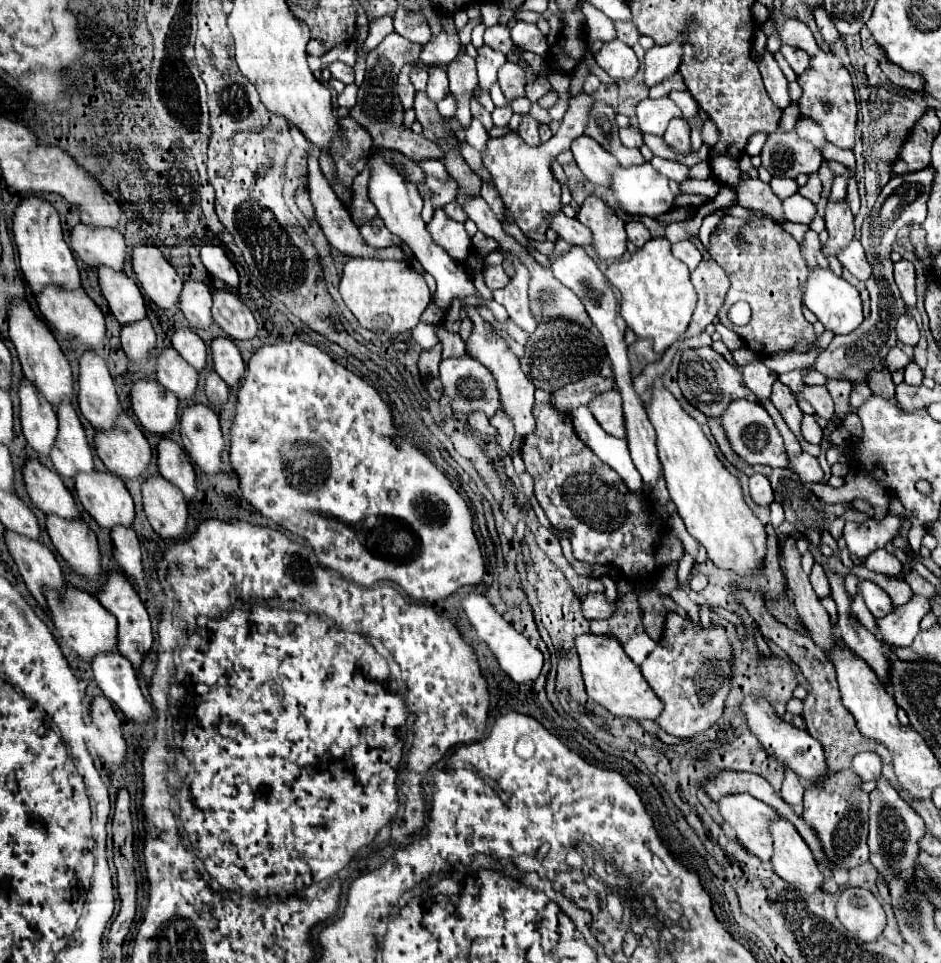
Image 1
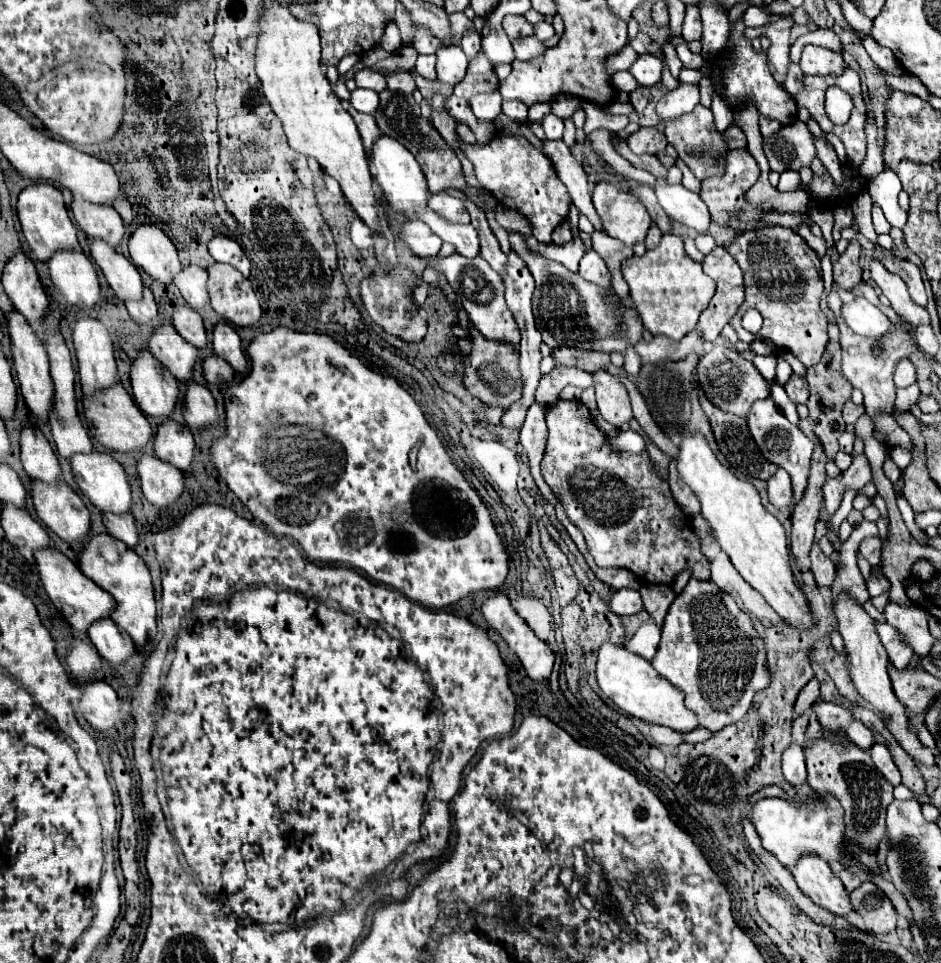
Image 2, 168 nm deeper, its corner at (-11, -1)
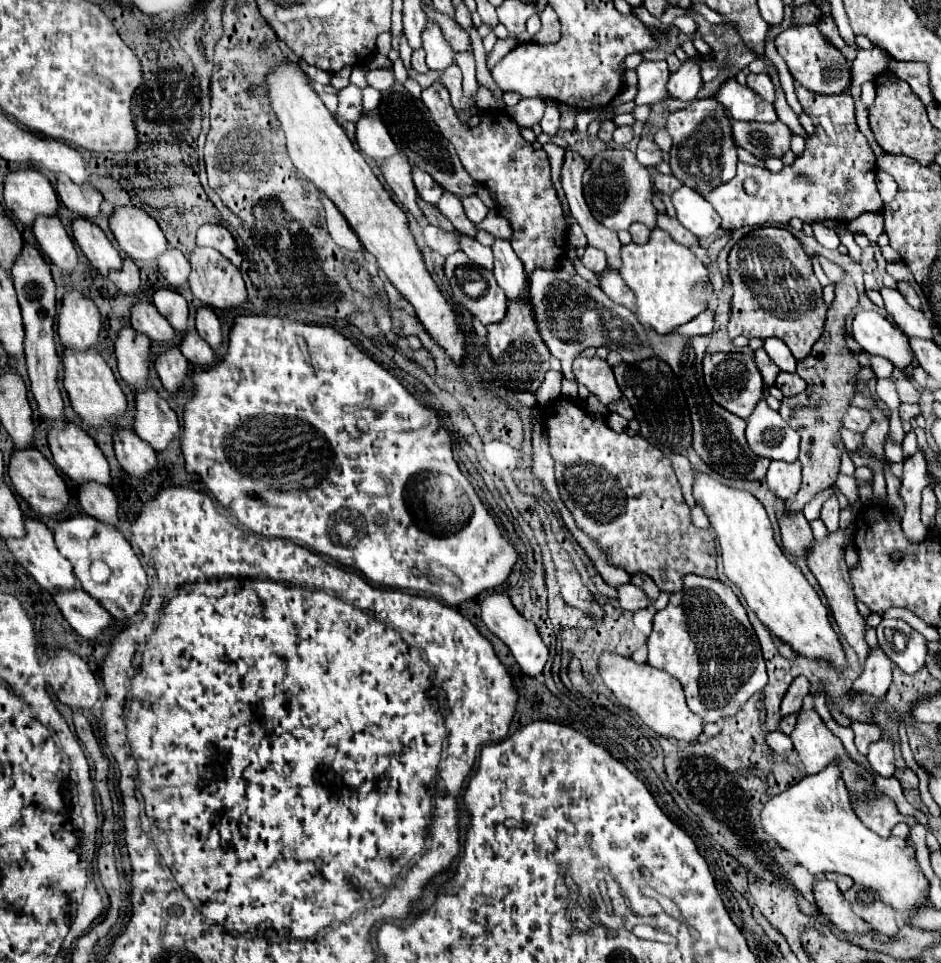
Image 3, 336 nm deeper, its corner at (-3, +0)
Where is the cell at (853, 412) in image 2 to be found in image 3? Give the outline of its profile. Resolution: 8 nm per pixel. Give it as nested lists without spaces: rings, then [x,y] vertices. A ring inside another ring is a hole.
[[[848,407],[846,415],[844,415],[844,427],[850,431],[864,433],[872,423],[874,423],[874,417],[868,411],[858,409],[858,407]]]

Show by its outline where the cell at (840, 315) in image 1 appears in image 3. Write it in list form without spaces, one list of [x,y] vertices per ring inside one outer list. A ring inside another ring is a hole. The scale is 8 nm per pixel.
[[[858,311],[852,323],[852,335],[866,353],[884,357],[898,369],[906,369],[914,361],[904,331],[878,311]]]

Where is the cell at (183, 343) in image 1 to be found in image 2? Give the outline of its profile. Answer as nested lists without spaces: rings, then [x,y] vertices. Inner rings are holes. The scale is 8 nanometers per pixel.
[[[176,308],[174,314],[174,328],[176,332],[188,340],[196,348],[206,348],[206,328],[202,324],[202,316],[192,308]]]

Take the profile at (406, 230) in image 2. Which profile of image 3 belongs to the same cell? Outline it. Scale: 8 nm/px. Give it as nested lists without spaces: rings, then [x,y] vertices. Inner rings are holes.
[[[426,225],[424,227],[424,237],[426,237],[426,245],[440,253],[440,255],[450,255],[450,253],[456,253],[460,251],[460,237],[462,233],[460,231],[444,231],[442,227],[434,227],[434,225]]]

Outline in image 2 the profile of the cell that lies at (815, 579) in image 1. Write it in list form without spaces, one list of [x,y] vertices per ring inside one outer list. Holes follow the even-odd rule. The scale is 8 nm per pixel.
[[[814,540],[814,546],[812,546],[812,552],[810,552],[810,558],[812,558],[812,572],[816,576],[816,582],[820,588],[830,588],[834,584],[834,578],[836,578],[836,566],[830,558],[826,558],[820,548],[818,548],[818,542]]]

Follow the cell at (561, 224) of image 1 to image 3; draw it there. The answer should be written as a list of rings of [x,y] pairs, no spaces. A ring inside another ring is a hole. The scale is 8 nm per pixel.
[[[608,269],[608,271],[600,277],[600,287],[604,289],[604,293],[606,293],[612,301],[616,301],[616,303],[628,307],[630,311],[636,311],[636,303],[634,303],[632,291],[624,285],[622,277],[620,277],[616,271],[610,271],[610,269]]]

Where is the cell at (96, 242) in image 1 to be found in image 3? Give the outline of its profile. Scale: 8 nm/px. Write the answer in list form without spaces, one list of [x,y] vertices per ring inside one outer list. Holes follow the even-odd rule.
[[[60,173],[56,179],[56,191],[62,203],[84,219],[94,219],[102,205],[102,193],[92,185],[78,185],[68,179],[68,175]]]

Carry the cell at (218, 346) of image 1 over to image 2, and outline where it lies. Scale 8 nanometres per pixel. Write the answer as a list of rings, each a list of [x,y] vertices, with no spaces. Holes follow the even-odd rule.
[[[226,322],[216,324],[212,344],[214,344],[214,352],[222,360],[226,360],[234,368],[234,372],[240,372],[240,374],[248,372],[248,360],[242,350],[240,336],[236,334],[236,330],[230,324],[226,324]]]

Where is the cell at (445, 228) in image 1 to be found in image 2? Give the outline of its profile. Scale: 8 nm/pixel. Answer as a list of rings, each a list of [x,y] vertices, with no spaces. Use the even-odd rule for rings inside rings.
[[[446,192],[432,194],[430,200],[428,200],[428,206],[438,216],[442,216],[446,222],[452,222],[452,224],[468,224],[470,222],[470,216],[468,216],[462,200],[450,198]]]

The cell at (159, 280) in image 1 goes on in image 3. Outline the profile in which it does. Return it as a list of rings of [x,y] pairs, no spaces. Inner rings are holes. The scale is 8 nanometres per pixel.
[[[116,207],[110,229],[120,249],[134,261],[154,261],[168,247],[158,223],[138,207]]]

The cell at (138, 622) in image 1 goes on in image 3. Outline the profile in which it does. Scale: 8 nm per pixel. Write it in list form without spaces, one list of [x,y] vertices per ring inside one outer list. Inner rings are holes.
[[[76,513],[54,525],[54,539],[60,553],[72,563],[72,571],[84,591],[96,597],[114,619],[126,621],[142,611],[142,599],[148,587],[146,571],[130,543],[116,527],[92,519],[86,513]]]

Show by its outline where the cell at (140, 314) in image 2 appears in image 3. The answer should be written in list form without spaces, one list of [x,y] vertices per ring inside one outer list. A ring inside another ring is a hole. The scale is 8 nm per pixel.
[[[124,259],[120,269],[110,269],[108,279],[114,281],[122,293],[134,293],[140,285],[140,269],[132,259]]]

